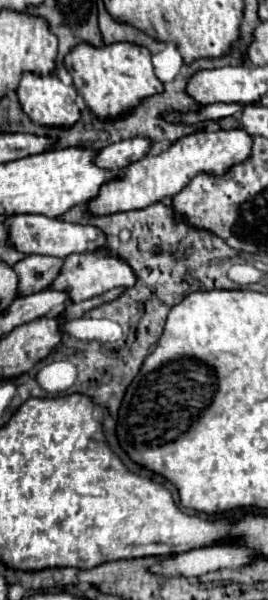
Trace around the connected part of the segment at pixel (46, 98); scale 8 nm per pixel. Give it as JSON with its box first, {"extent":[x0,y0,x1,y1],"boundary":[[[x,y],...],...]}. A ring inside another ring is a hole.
{"extent":[16,73,80,129],"boundary":[[[24,73],[16,93],[24,113],[36,125],[70,129],[80,119],[76,89],[64,85],[56,75],[38,77],[34,73]]]}

